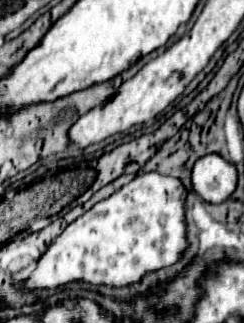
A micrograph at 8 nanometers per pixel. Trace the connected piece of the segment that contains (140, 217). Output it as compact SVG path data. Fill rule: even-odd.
M145 173L145 175L139 175L135 177L133 181L129 181L127 185L123 185L119 191L115 191L111 197L99 201L97 205L93 205L89 211L85 211L81 217L77 217L75 221L71 221L63 231L61 235L57 235L45 249L45 253L39 255L37 259L37 265L35 269L31 271L31 275L23 281L23 289L25 291L35 291L35 289L57 289L57 287L63 287L71 281L85 281L85 283L91 283L91 285L111 285L111 287L127 287L129 283L139 283L147 273L153 273L153 271L159 271L163 267L169 267L169 265L175 265L177 261L181 261L183 253L185 253L185 187L179 179L175 177L167 177L167 175L161 175L161 173Z

